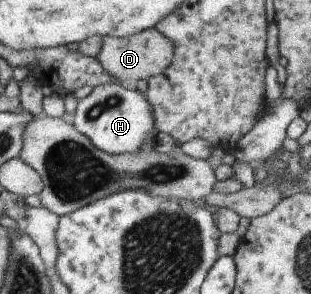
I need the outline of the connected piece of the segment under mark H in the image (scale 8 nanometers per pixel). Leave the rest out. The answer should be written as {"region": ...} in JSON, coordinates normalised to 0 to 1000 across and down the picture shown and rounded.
{"region":[[[370,276],[302,293],[273,333],[251,340],[222,408],[305,503],[367,527],[444,514],[489,483],[502,449],[489,367],[463,323],[434,299],[395,299]]]}

